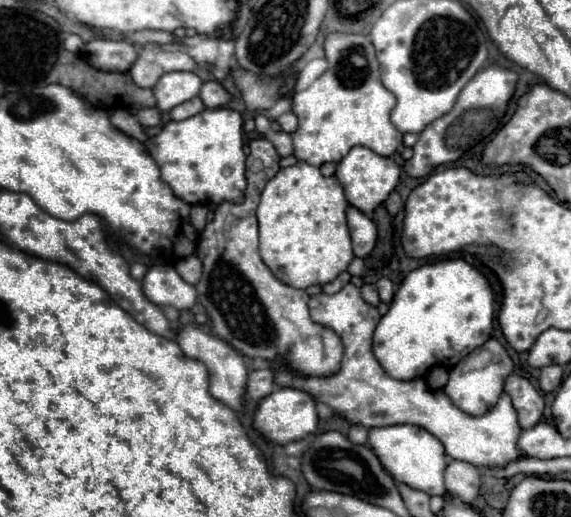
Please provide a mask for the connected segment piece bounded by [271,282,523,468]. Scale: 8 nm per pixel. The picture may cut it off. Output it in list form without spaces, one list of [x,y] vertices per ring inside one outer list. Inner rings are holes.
[[[349,282],[335,296],[317,294],[309,300],[309,310],[313,314],[313,322],[335,330],[341,338],[345,346],[341,368],[329,376],[301,376],[299,372],[291,370],[281,356],[277,356],[271,364],[275,384],[281,384],[285,388],[297,388],[311,394],[315,402],[327,404],[349,424],[361,424],[365,428],[413,424],[425,428],[445,446],[445,454],[449,458],[463,460],[473,466],[505,466],[507,462],[523,456],[515,444],[521,434],[521,428],[517,426],[517,412],[513,410],[509,394],[503,392],[497,404],[489,408],[485,414],[471,416],[455,408],[455,404],[447,398],[443,390],[437,390],[435,394],[423,378],[395,380],[381,368],[371,350],[371,338],[381,320],[381,314],[375,306],[367,302],[363,304],[361,288]]]

